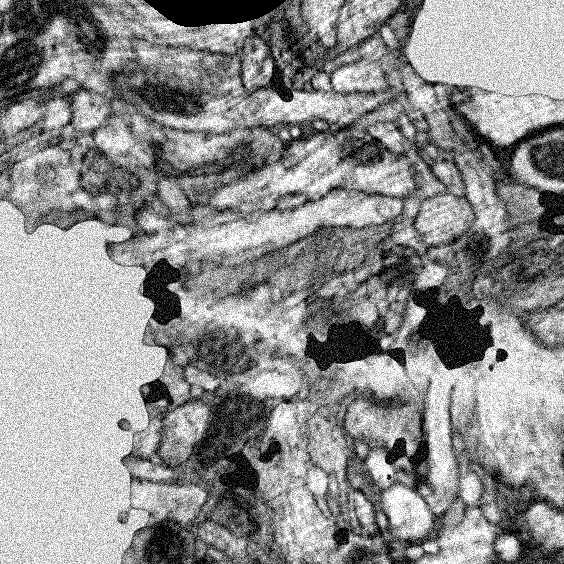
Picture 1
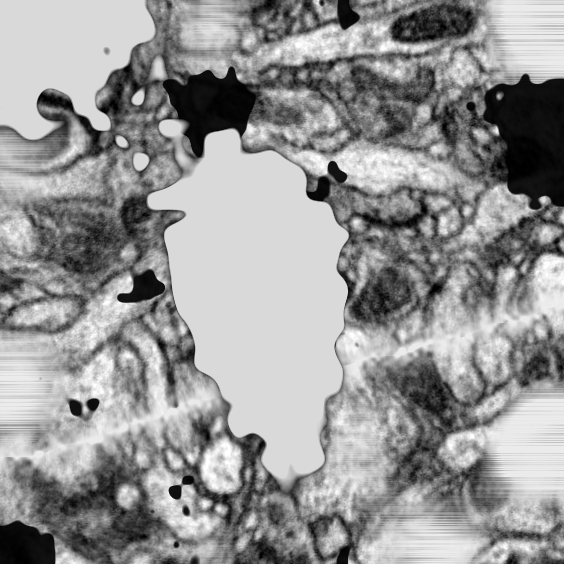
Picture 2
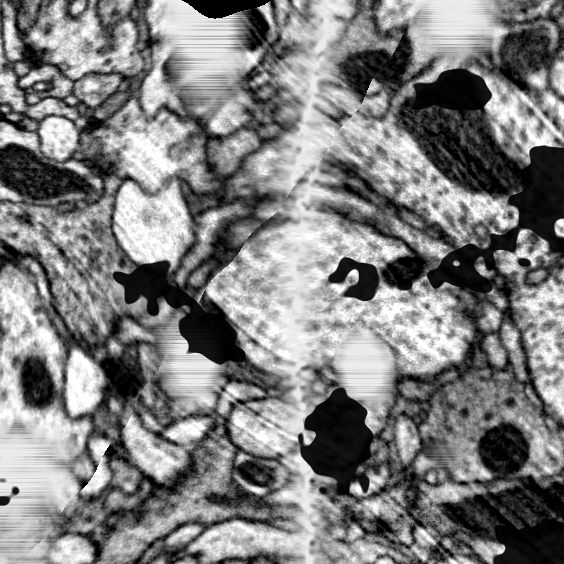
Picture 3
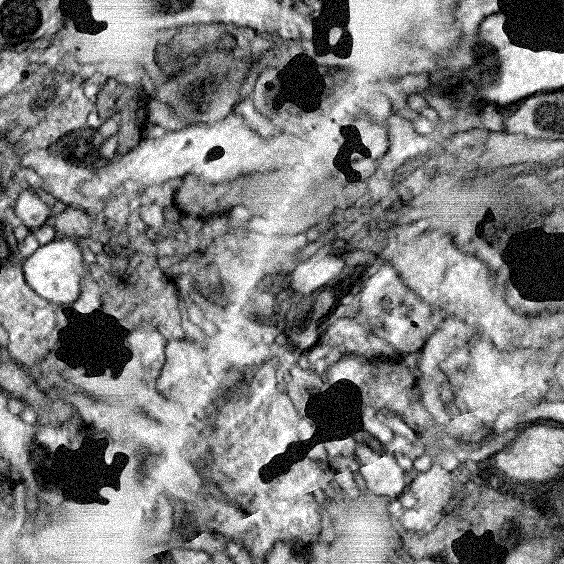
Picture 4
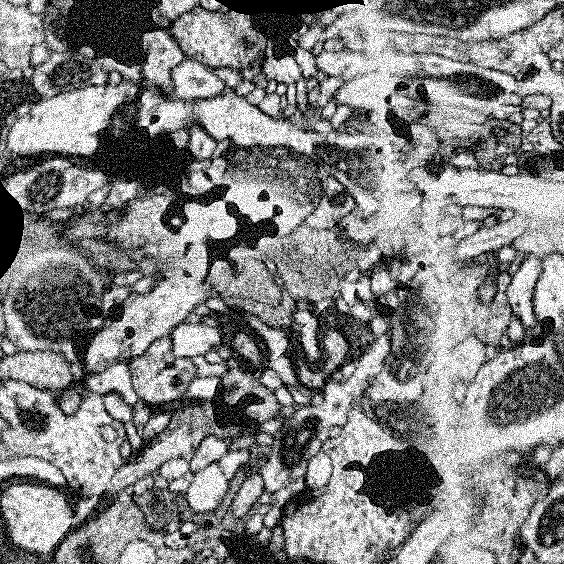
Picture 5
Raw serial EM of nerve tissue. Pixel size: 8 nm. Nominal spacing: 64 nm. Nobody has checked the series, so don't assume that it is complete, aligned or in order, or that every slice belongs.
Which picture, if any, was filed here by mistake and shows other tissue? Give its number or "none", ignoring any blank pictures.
3

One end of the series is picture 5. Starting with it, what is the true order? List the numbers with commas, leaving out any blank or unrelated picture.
5, 4, 2, 1

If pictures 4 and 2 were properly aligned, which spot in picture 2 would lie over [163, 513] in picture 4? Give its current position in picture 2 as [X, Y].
[467, 495]

